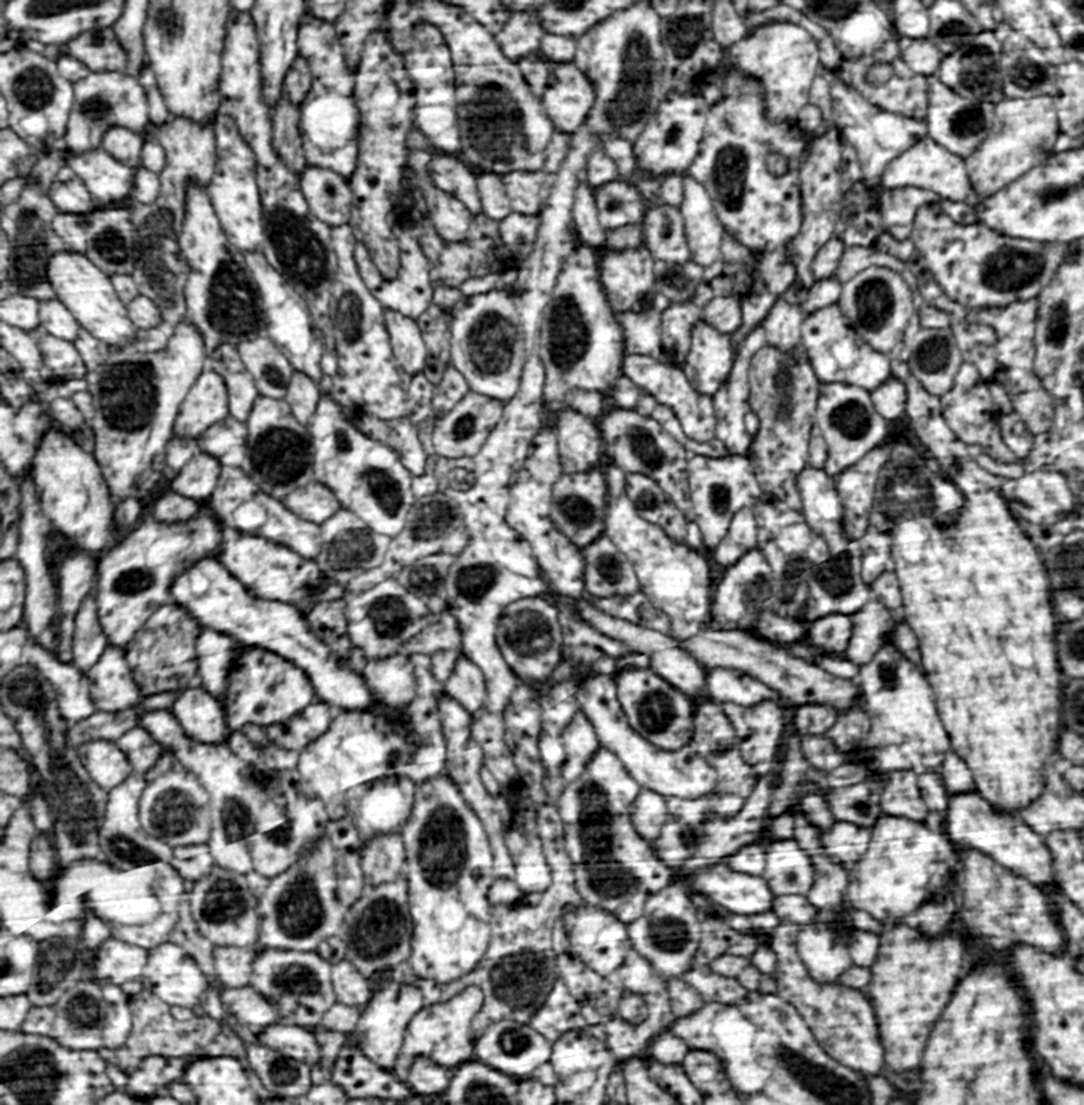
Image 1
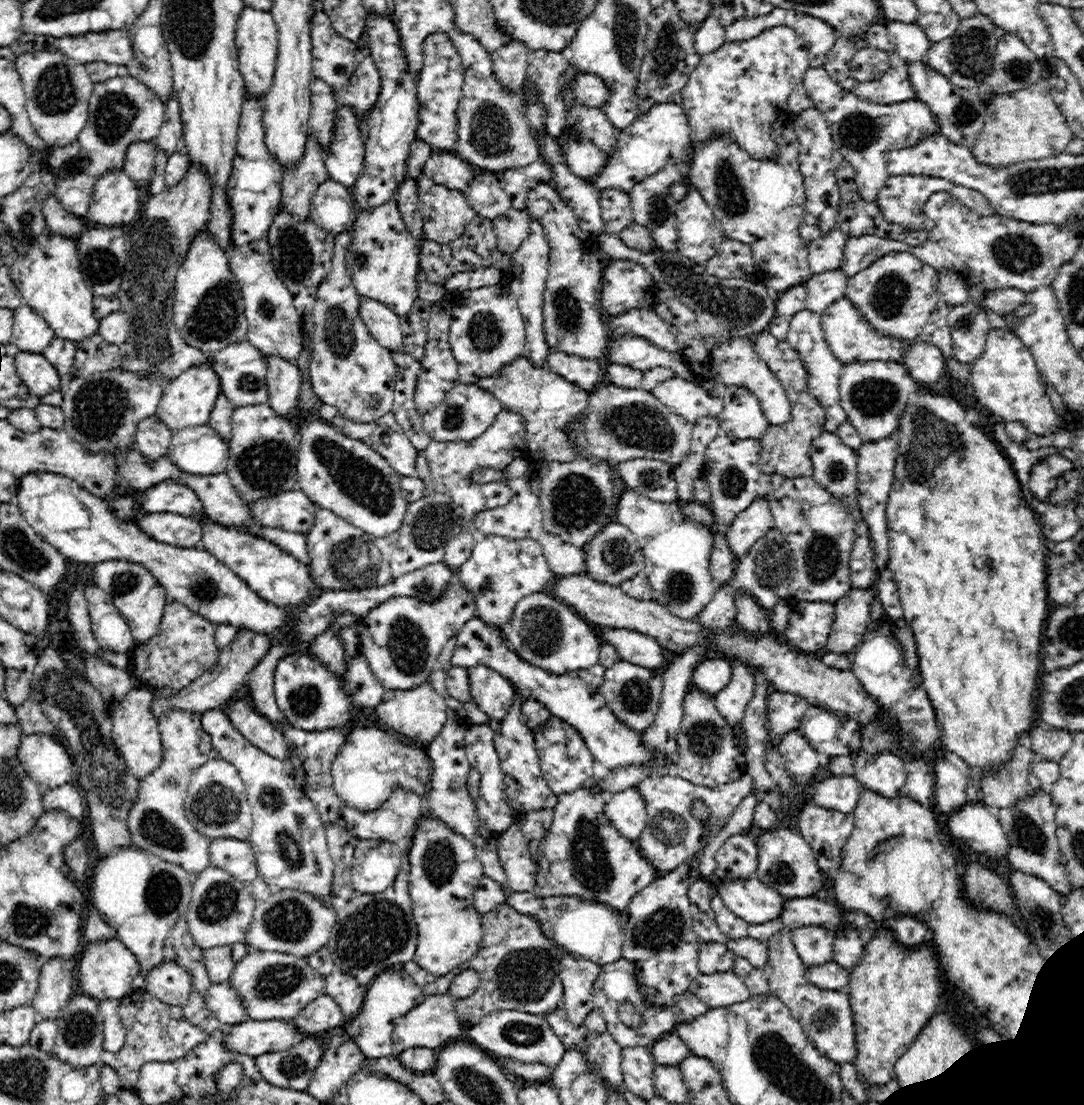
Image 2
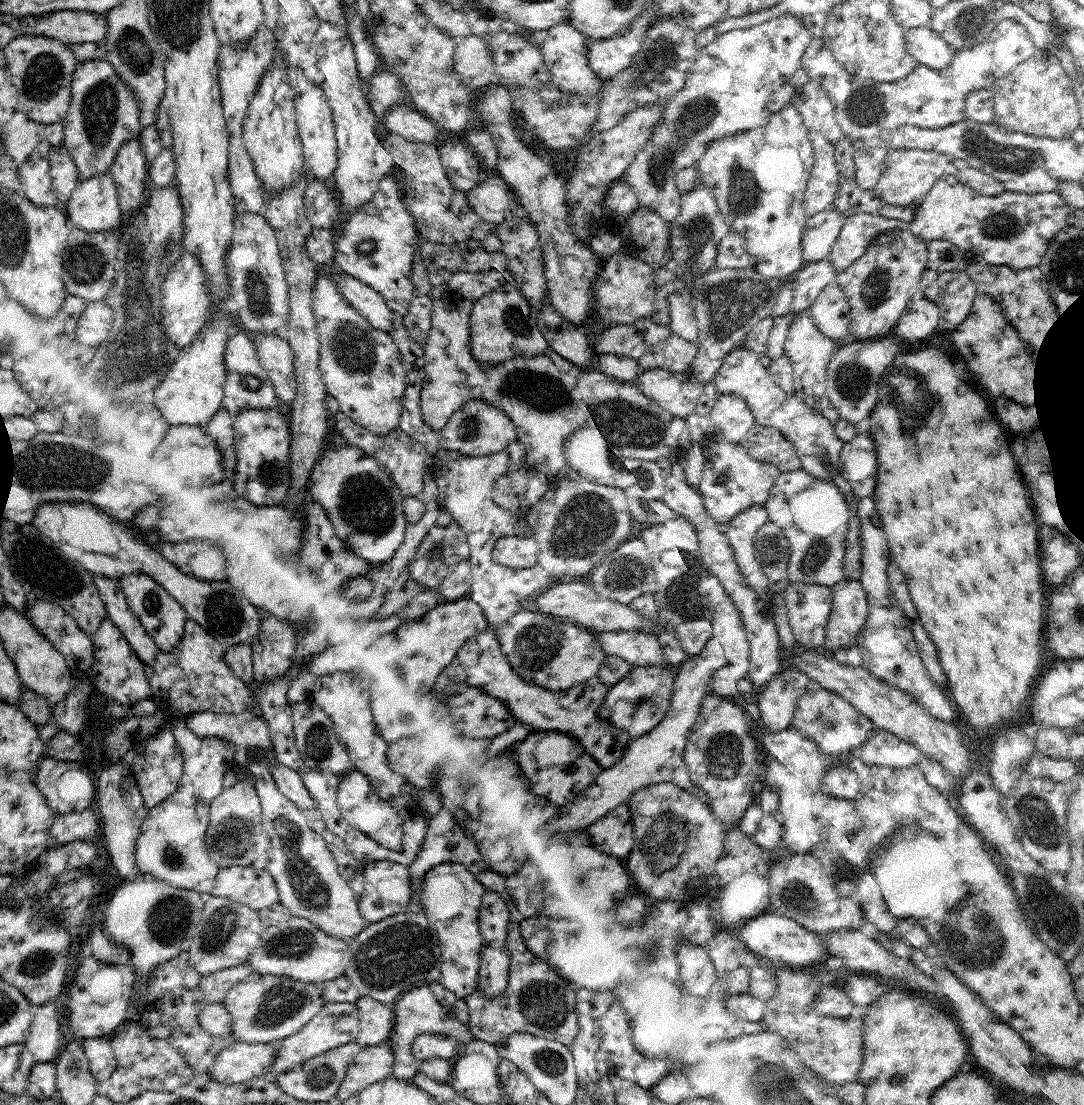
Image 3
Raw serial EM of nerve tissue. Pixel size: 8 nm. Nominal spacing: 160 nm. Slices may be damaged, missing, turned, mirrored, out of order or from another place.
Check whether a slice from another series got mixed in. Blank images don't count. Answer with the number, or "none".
none

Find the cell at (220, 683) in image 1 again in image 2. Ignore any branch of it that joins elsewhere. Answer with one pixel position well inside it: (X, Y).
(240, 651)

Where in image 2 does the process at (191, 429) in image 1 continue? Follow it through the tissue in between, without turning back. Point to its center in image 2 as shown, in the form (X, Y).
(188, 401)

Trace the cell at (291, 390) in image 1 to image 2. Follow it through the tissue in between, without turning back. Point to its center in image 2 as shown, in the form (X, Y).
(284, 378)

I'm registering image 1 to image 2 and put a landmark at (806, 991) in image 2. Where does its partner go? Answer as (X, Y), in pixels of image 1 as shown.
(821, 991)

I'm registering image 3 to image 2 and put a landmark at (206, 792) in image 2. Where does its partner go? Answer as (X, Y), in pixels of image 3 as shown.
(219, 822)

